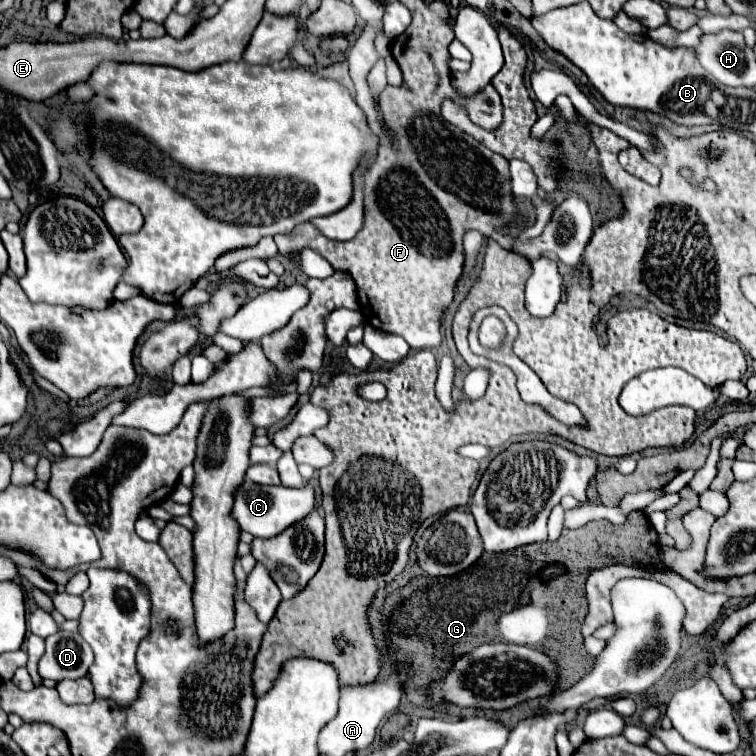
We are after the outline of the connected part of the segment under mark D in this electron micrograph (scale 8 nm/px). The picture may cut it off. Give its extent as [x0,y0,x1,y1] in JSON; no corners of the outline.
[38,629,94,679]

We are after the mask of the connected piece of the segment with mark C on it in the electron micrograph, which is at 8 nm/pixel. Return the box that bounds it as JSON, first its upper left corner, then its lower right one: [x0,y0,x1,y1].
[232,479,316,539]

